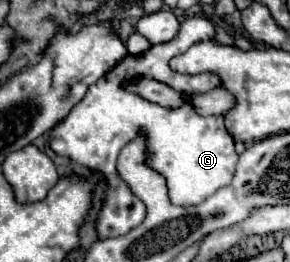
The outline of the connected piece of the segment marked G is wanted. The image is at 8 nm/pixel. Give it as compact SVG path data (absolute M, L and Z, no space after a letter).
M186 17L180 25L178 35L172 41L152 45L142 55L124 57L110 73L106 73L100 81L90 85L84 99L68 113L68 117L60 125L54 127L50 147L58 155L66 155L88 169L98 169L108 181L106 203L98 217L98 233L102 239L126 235L128 231L138 227L146 217L144 201L130 191L130 187L120 179L116 171L116 159L120 149L128 141L132 141L140 131L144 131L148 139L148 149L152 153L148 163L152 165L152 169L156 169L166 177L168 197L174 205L182 207L198 205L200 201L216 193L220 187L228 185L228 181L232 181L238 155L234 151L232 137L224 127L222 115L202 117L190 105L184 105L180 109L164 109L160 105L144 101L142 97L136 97L136 93L128 93L126 89L122 89L130 79L136 79L140 75L164 81L180 91L202 93L218 87L220 81L212 73L192 77L192 75L180 75L168 67L168 61L174 55L184 53L190 45L204 39L214 39L212 23L206 17Z

